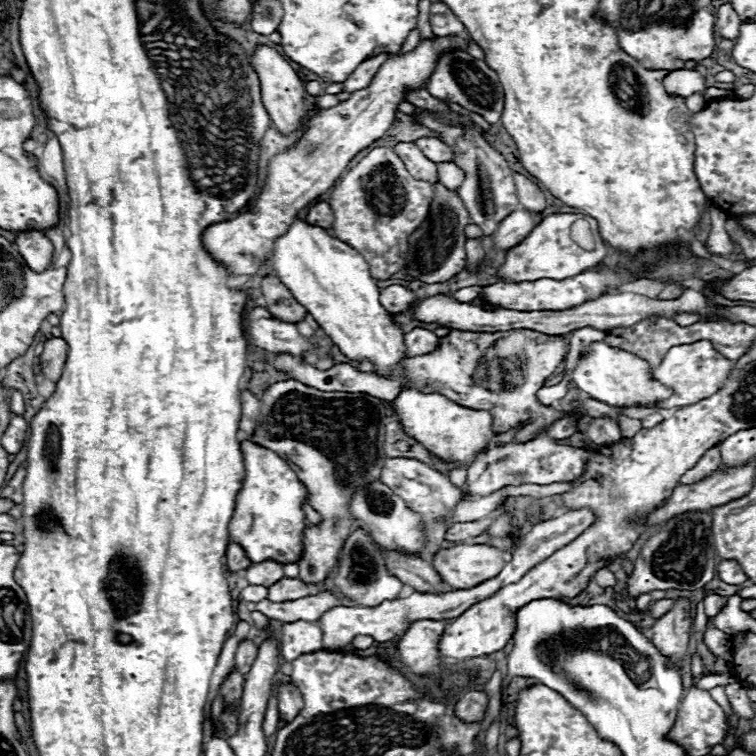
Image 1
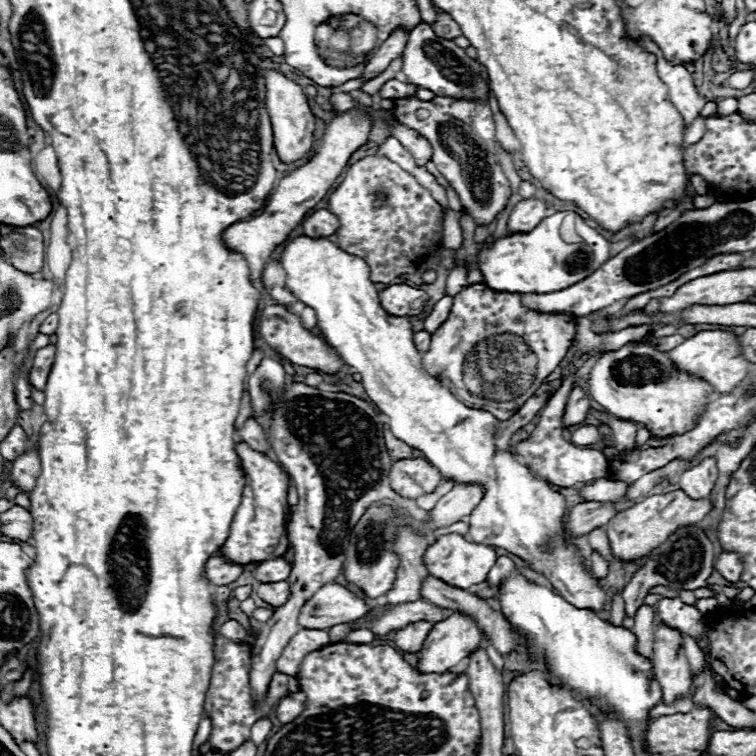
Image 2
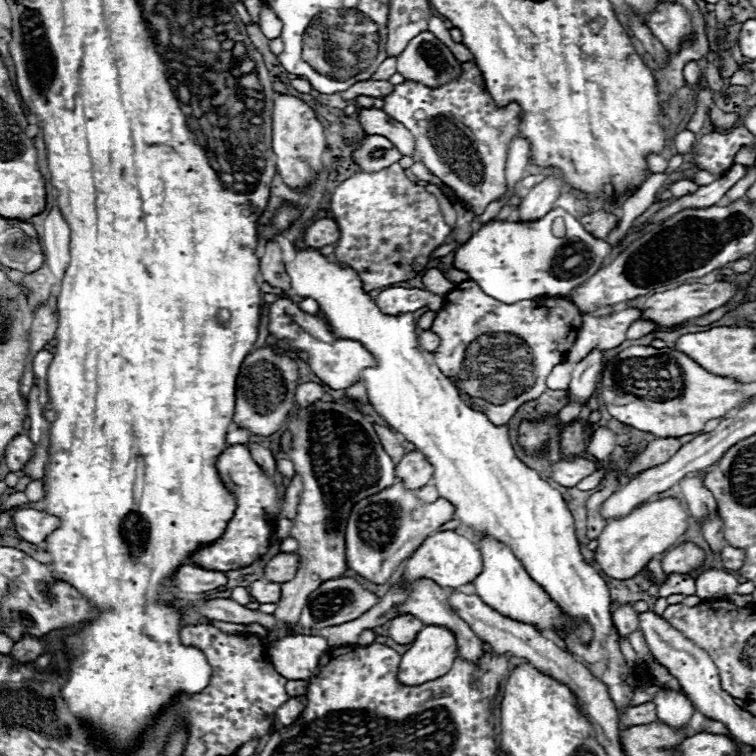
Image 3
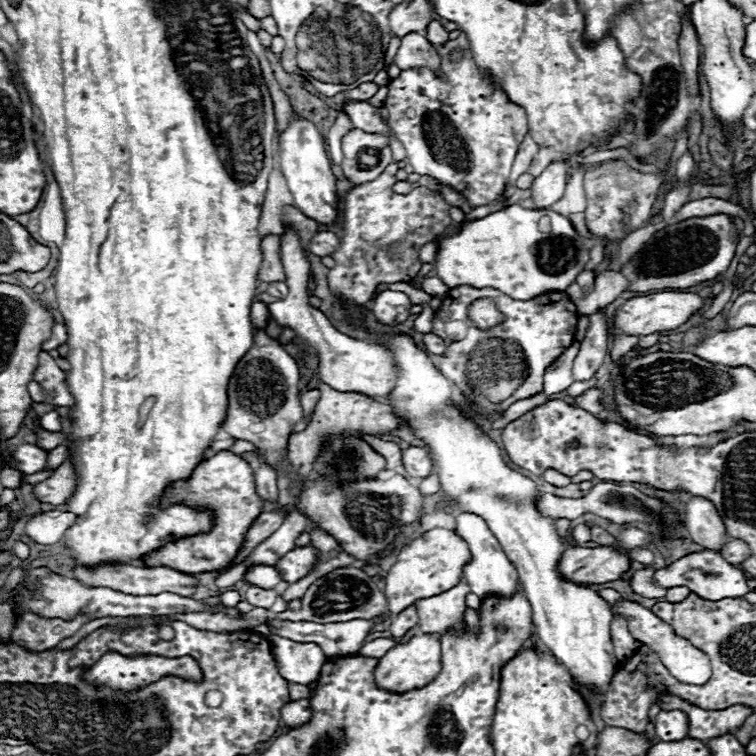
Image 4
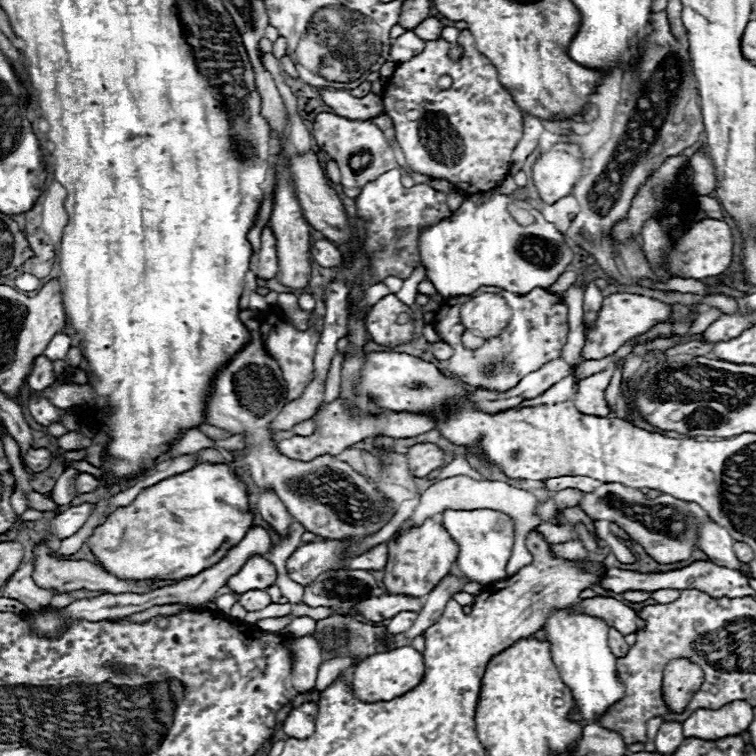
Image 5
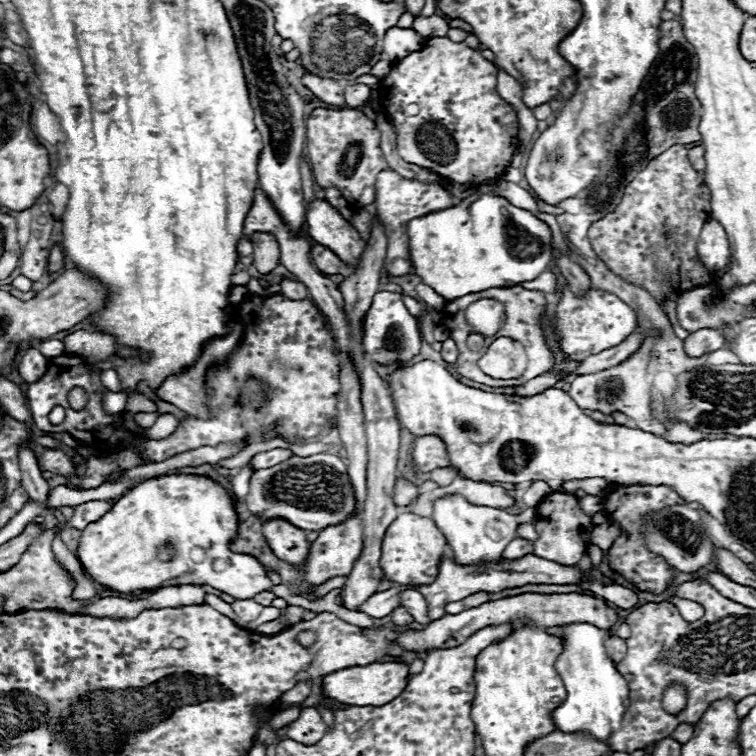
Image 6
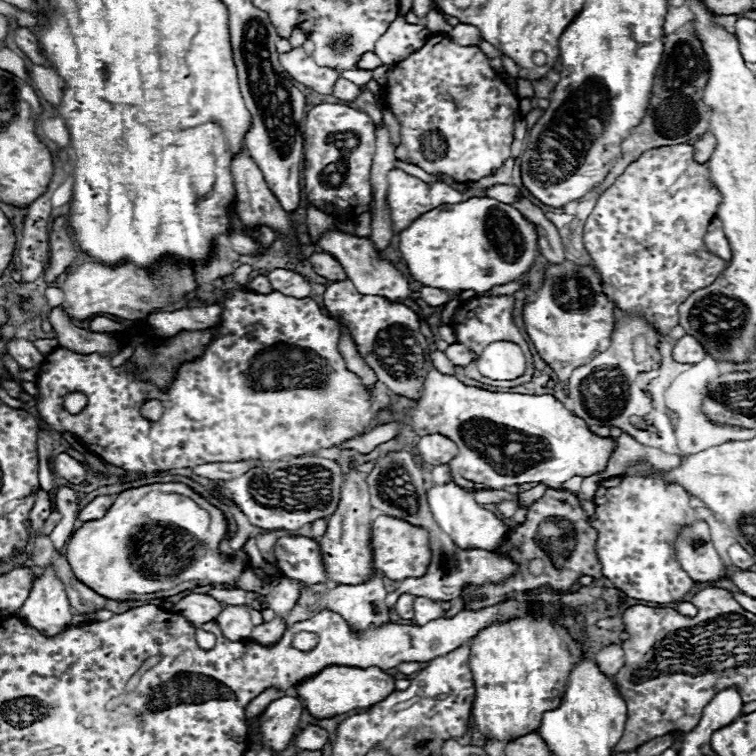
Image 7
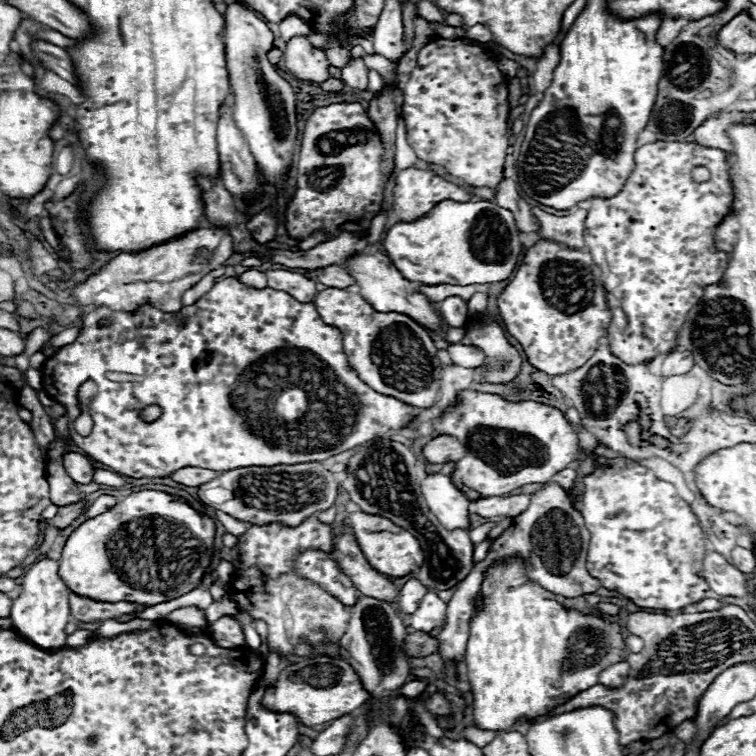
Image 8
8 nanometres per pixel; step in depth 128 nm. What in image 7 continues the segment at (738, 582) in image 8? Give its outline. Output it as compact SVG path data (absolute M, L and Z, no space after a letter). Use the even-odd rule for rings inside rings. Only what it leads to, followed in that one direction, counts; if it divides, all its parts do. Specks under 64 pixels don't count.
M694 522L690 528L680 532L676 540L676 558L694 582L712 584L730 576L730 568L724 566L712 546L706 522Z

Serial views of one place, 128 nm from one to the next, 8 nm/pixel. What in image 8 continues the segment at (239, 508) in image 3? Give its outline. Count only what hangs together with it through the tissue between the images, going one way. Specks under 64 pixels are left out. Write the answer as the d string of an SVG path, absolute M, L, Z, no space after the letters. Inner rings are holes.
M142 490L126 496L110 512L86 520L68 536L58 560L58 576L64 580L68 590L82 598L156 606L160 602L170 602L200 584L214 554L214 534L214 520L206 514L198 514L188 502L176 500L164 492Z

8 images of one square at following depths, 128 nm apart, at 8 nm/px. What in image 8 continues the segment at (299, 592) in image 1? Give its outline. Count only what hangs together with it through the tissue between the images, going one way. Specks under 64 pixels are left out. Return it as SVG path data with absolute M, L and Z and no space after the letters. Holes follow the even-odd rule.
M228 616L218 618L212 626L210 626L210 638L222 646L222 648L240 648L244 646L244 632L240 628L240 624Z

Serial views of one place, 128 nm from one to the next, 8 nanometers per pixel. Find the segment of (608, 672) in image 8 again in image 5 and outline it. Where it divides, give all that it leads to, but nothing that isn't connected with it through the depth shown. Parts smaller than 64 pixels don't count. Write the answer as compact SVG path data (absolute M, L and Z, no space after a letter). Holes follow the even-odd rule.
M610 628L610 634L608 634L608 646L610 646L610 650L614 652L616 658L622 658L622 656L628 652L628 644L626 644L624 636L622 636L618 630L614 630L614 628Z

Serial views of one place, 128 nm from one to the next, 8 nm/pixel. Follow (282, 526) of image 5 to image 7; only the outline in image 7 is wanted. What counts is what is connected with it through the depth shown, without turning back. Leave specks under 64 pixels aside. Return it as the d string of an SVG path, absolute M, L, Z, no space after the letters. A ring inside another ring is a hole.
M282 536L276 546L278 568L284 576L300 580L304 584L328 584L320 544L312 538L302 536Z

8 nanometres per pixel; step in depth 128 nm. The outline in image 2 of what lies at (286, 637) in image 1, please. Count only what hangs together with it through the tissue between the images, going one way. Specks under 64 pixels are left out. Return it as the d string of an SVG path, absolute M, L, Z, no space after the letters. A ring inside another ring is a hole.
M302 628L286 644L286 648L282 650L282 654L280 654L278 662L276 662L276 670L282 672L282 674L288 674L292 678L298 678L298 672L300 672L300 666L302 666L304 656L310 654L310 652L314 652L314 650L320 650L320 648L324 648L328 644L330 644L328 632Z

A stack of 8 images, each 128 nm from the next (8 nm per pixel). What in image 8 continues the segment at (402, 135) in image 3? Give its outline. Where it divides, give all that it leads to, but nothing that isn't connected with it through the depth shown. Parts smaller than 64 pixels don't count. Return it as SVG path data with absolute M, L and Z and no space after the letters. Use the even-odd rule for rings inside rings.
M294 36L286 42L284 64L300 80L324 82L330 78L326 54L314 48L306 36Z

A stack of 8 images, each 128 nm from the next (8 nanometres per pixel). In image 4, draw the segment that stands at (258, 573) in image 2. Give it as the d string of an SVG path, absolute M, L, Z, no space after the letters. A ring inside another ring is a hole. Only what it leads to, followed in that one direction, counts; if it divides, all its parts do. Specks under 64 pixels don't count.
M312 546L294 548L276 564L276 570L282 574L284 582L298 582L300 578L308 576L308 572L316 566L318 550Z

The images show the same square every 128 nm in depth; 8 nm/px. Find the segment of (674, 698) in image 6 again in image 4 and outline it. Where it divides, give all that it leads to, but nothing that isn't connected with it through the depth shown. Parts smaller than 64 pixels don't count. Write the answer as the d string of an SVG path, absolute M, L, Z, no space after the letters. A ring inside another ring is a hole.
M624 600L624 602L612 604L610 610L612 610L612 614L624 616L624 620L626 620L626 624L628 624L628 630L630 630L630 634L632 634L636 640L640 640L640 642L652 646L654 650L658 650L658 656L660 656L662 664L668 668L668 672L670 672L676 680L684 684L694 684L694 686L702 686L702 684L706 684L706 682L710 680L712 668L710 668L710 660L706 658L706 654L702 654L702 650L690 646L690 642L686 642L686 640L674 636L672 628L670 628L668 624L664 624L658 616L654 616L648 608L636 604L636 602Z

